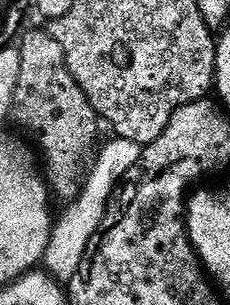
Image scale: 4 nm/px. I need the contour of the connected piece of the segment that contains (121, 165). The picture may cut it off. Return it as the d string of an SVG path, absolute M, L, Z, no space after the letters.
M115 136L109 137L109 139L105 146L103 143L99 147L98 153L83 179L79 198L74 202L67 203L63 207L64 211L61 214L59 211L58 217L52 223L50 244L46 244L42 266L47 273L51 274L61 284L72 282L79 270L85 269L90 247L99 235L105 219L110 214L110 203L113 201L114 195L122 179L128 175L130 168L134 168L134 164L138 164L140 159L142 147L134 140L126 140Z

